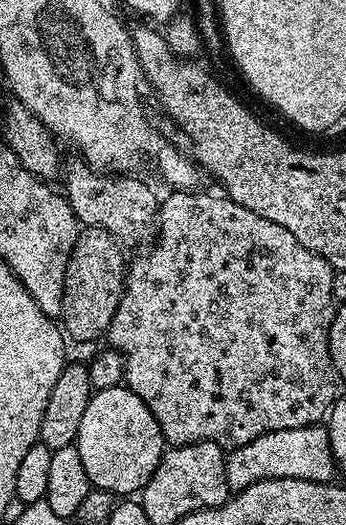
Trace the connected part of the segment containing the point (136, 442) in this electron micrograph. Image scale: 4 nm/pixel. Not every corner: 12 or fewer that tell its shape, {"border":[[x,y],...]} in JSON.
{"border":[[129,386],[91,393],[76,445],[91,487],[134,496],[162,459]]}

